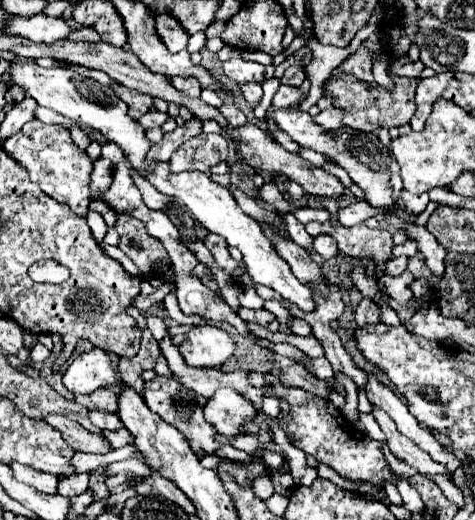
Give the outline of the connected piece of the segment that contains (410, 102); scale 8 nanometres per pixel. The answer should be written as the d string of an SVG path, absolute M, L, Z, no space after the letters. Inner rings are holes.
M389 74L395 88L387 90L379 84L367 84L365 80L353 78L353 76L331 76L325 88L325 94L333 96L335 108L343 110L343 120L341 120L341 128L353 128L357 132L365 132L365 134L377 134L379 128L397 128L403 124L409 124L409 120L415 114L415 90L417 90L417 80L413 78L399 78Z

